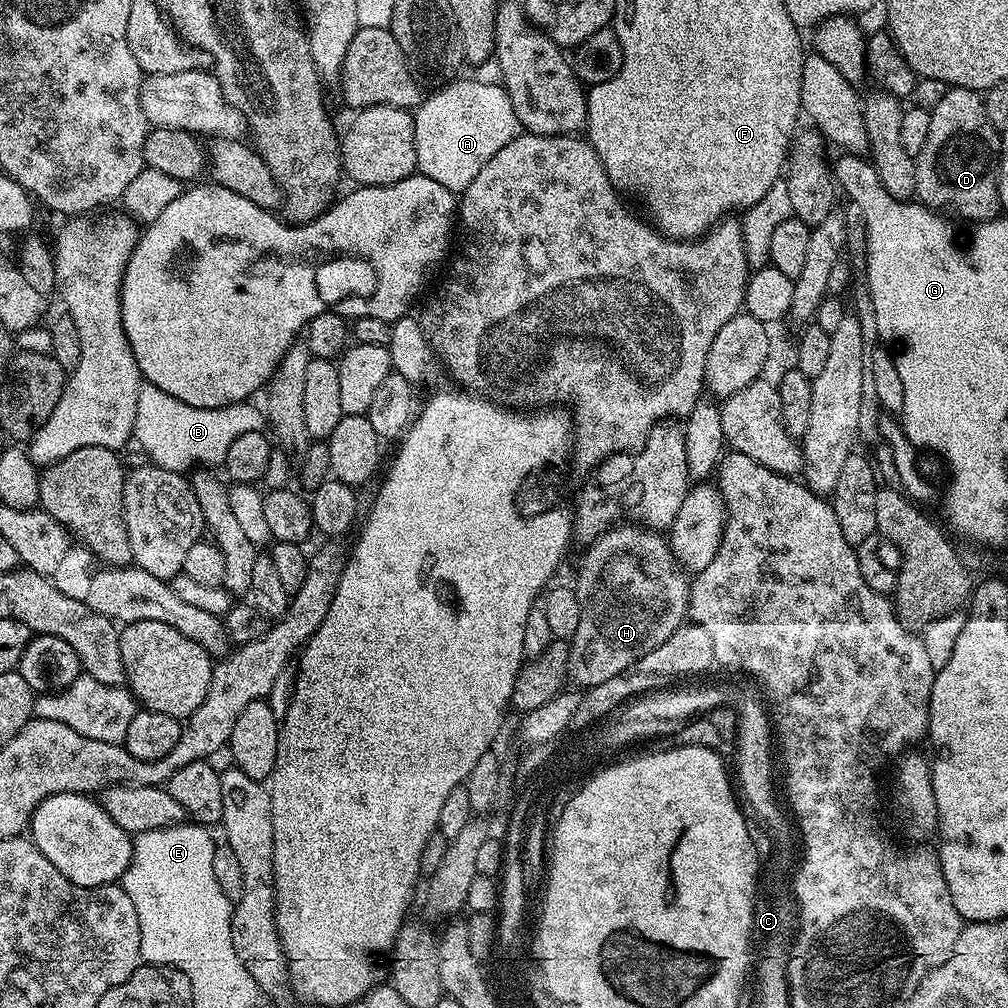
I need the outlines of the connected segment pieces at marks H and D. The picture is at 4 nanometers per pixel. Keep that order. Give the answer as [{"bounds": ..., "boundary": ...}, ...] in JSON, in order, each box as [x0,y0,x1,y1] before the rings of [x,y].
[{"bounds":[570,522,690,686],"boundary":[[[636,522],[628,523],[617,523],[591,541],[587,545],[588,553],[576,572],[574,591],[580,599],[582,618],[570,641],[570,672],[574,680],[576,676],[577,682],[584,684],[580,686],[595,685],[605,672],[624,667],[633,656],[641,655],[644,648],[670,638],[670,634],[674,634],[674,630],[678,630],[688,616],[690,580],[685,569],[677,565],[672,545],[659,531]]]},{"bounds":[914,87,1002,222],"boundary":[[[949,87],[945,97],[930,109],[930,134],[926,138],[926,146],[915,157],[916,190],[914,196],[919,203],[932,209],[933,212],[947,214],[953,221],[979,222],[995,220],[1001,215],[1002,209],[998,194],[1000,132],[986,118],[981,93],[971,92],[968,88]]]}]

